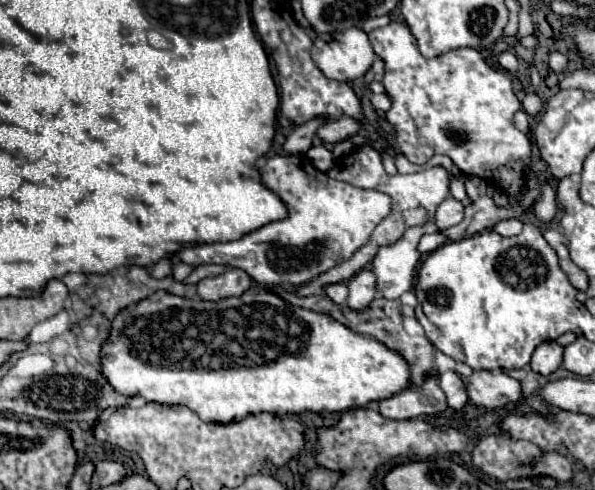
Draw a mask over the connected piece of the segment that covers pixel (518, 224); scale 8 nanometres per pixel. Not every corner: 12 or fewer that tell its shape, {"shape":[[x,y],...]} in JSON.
{"shape":[[500,220],[494,226],[502,236],[516,236],[524,226],[522,220]]}

